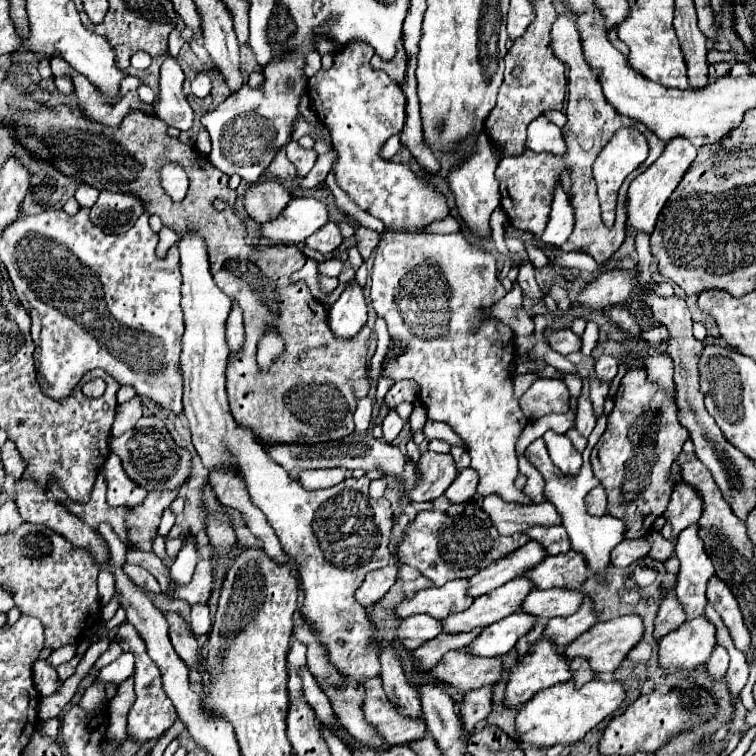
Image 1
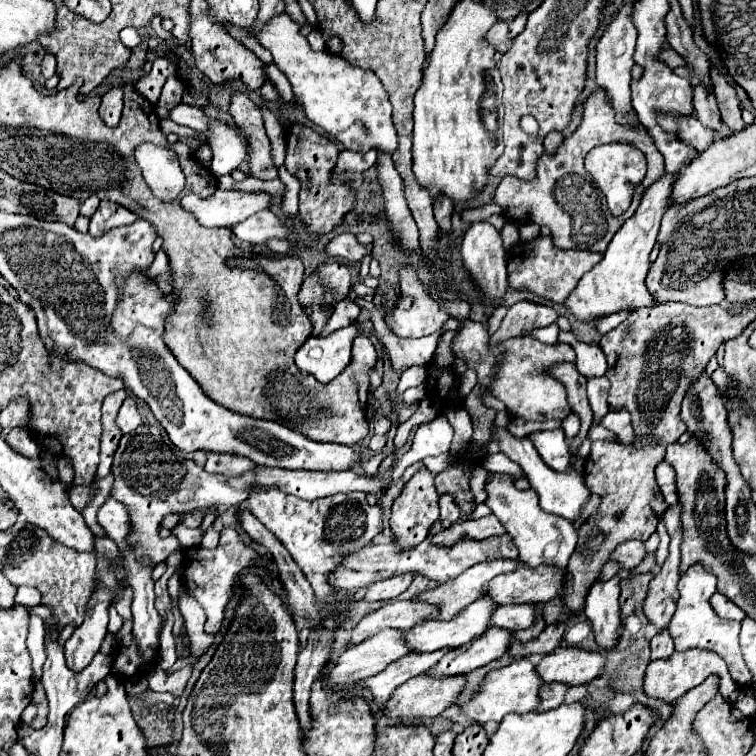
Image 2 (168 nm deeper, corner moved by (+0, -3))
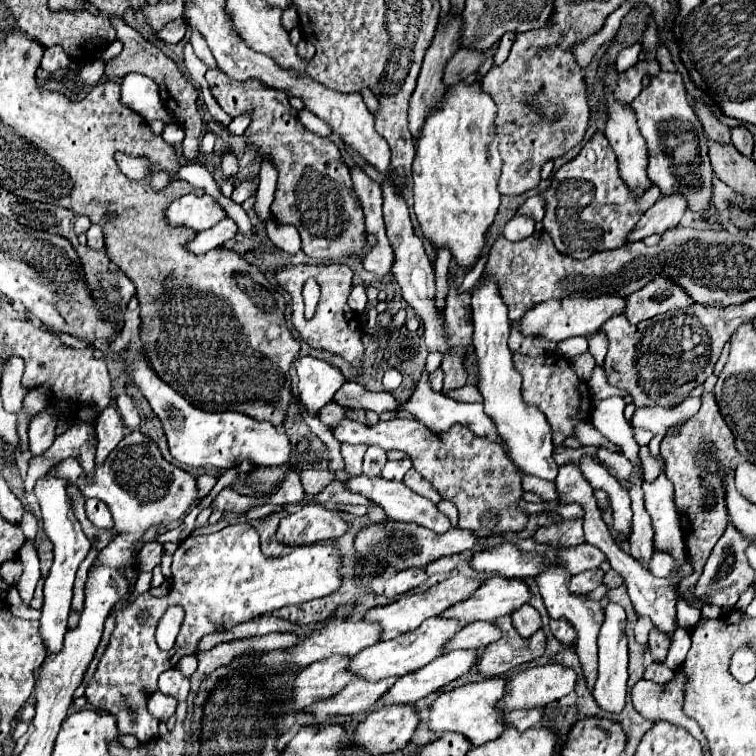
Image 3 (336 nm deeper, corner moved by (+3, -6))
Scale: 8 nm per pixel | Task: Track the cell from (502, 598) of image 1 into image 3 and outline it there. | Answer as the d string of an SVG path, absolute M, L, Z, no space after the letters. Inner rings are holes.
M431 617L431 619L423 621L423 625L419 625L415 631L401 633L399 637L395 637L391 641L381 641L377 645L371 645L371 647L359 651L351 661L351 669L369 681L379 681L379 679L391 677L391 675L411 673L413 669L425 667L435 657L443 655L443 645L447 645L447 641L451 637L455 637L455 633L461 627L463 627L461 621L445 619L445 617Z

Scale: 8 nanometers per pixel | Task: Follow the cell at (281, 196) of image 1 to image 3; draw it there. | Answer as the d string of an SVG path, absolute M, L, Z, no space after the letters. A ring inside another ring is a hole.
M183 195L165 209L165 217L171 225L185 225L195 231L203 231L227 219L227 211L209 195Z

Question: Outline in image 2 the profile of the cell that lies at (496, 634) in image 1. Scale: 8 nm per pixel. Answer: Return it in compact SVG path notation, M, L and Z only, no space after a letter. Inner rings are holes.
M488 628L480 638L474 638L472 642L450 650L436 666L428 670L428 676L432 678L450 678L454 674L468 674L480 666L486 666L488 662L500 658L508 650L510 632Z

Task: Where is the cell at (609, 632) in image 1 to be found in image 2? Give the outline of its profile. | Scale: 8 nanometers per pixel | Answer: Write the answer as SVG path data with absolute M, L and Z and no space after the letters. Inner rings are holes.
M572 646L556 648L536 666L536 674L544 684L560 682L566 686L590 684L604 666L604 652L578 650Z

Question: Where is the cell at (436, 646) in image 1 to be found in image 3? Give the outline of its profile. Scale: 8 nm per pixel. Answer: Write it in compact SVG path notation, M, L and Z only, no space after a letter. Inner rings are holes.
M387 677L383 681L357 679L357 681L349 683L337 695L327 697L327 699L307 707L305 711L313 713L317 717L315 723L325 723L327 717L331 717L331 715L361 715L361 713L369 713L373 709L373 705L383 697L383 693L387 693L387 689L391 685L395 685L397 679L399 677Z

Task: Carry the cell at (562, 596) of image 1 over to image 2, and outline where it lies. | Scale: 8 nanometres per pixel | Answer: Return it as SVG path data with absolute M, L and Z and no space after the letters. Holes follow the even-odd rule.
M530 604L530 606L498 606L488 622L488 628L504 628L510 632L524 630L530 624L534 624L534 618L540 616L540 604Z

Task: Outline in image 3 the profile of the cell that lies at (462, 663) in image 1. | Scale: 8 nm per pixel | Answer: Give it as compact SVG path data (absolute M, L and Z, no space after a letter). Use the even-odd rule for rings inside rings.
M385 705L373 709L359 723L353 743L365 747L371 755L393 753L409 743L419 721L415 705Z

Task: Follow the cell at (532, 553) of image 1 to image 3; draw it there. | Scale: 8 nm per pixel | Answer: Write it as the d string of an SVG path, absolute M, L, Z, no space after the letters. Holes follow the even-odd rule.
M455 575L455 577L449 577L433 587L429 587L427 591L423 593L415 593L411 597L401 597L385 607L375 607L371 609L365 619L369 621L379 621L383 625L383 641L387 639L393 639L401 633L407 633L407 631L413 631L417 629L425 619L429 617L435 617L435 615L441 615L443 611L447 611L451 605L459 603L459 601L465 601L467 597L471 597L471 593L475 593L475 589L479 589L483 585L483 581L477 581L477 579L469 579L469 577L461 577L461 575Z

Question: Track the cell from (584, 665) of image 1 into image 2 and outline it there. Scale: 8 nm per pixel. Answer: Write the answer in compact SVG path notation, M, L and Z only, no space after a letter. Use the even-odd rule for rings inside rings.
M562 684L542 686L542 690L538 692L540 704L538 704L536 712L546 712L546 710L552 710L552 708L556 708L558 704L562 704L562 698L564 698L564 692L566 692L566 690L568 690L568 686L562 686Z

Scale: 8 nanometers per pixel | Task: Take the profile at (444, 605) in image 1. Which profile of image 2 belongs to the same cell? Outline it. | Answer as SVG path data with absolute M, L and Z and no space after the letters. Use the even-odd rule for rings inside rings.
M396 600L380 606L378 610L366 614L352 630L350 630L350 644L360 644L362 640L382 632L384 628L408 630L410 626L430 618L434 614L434 606L426 602L410 602L410 600Z

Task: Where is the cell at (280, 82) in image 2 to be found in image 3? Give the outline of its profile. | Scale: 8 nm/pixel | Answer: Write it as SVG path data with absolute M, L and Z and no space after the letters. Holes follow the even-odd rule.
M305 108L297 113L297 118L306 129L309 129L309 131L321 137L328 137L332 132L326 122L319 119Z

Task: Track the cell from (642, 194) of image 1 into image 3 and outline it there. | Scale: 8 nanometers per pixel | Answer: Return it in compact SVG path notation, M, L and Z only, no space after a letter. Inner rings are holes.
M599 295L599 297L565 297L565 299L549 299L533 309L529 309L521 319L521 331L525 335L539 335L549 341L563 341L567 337L575 335L593 335L599 331L599 327L613 315L621 315L627 307L627 299L619 295Z

